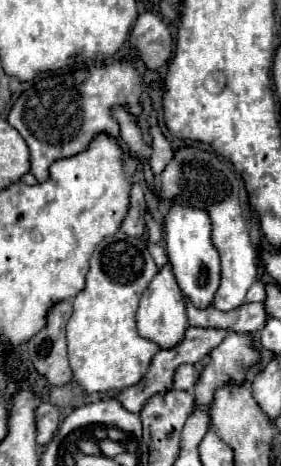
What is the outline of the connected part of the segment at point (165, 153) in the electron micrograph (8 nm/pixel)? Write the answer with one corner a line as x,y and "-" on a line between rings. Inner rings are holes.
155,110
151,112
148,123
150,124
149,134
152,137
150,165
152,172
159,174
171,160
173,150
159,126
158,114

